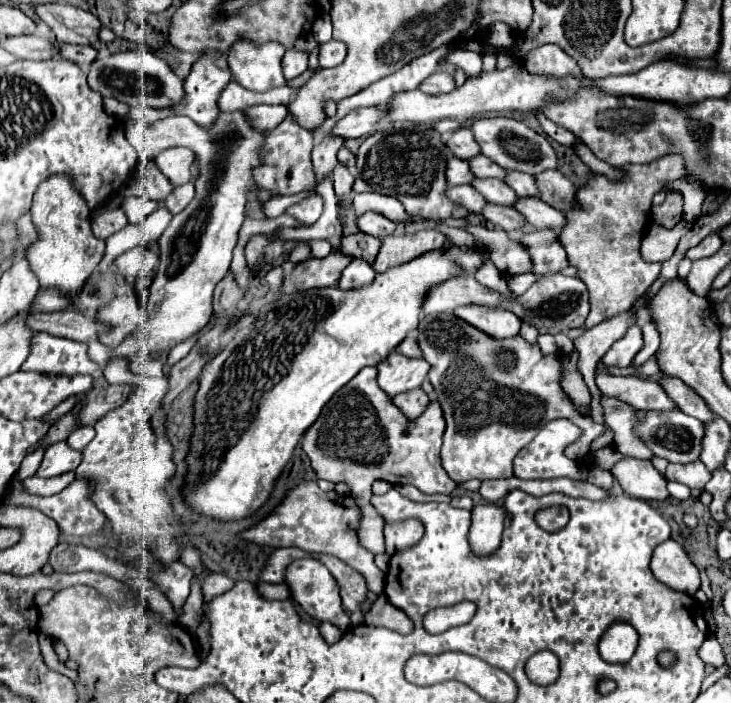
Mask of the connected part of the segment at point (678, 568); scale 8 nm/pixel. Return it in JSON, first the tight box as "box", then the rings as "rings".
{"box":[650,542,700,596],"rings":[[[664,542],[658,546],[654,550],[650,568],[660,582],[672,586],[674,590],[682,590],[684,594],[694,596],[700,588],[698,568],[690,562],[688,554],[678,542]]]}

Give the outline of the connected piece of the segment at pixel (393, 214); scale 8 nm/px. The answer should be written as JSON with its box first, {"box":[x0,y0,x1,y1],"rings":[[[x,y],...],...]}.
{"box":[352,192,408,222],"rings":[[[376,192],[354,194],[352,206],[354,206],[356,216],[362,216],[364,212],[378,212],[378,214],[394,220],[394,222],[406,222],[408,220],[404,206],[392,196],[384,196],[384,194],[376,194]]]}

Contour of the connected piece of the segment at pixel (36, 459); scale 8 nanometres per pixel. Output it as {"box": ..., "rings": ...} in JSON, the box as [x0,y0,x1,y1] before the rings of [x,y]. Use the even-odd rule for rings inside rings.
{"box":[18,450,44,480],"rings":[[[36,450],[34,454],[28,454],[28,456],[22,460],[22,466],[20,466],[20,470],[18,470],[18,478],[20,478],[20,480],[26,480],[26,478],[34,476],[34,472],[38,470],[38,464],[40,464],[42,456],[44,456],[44,450]]]}

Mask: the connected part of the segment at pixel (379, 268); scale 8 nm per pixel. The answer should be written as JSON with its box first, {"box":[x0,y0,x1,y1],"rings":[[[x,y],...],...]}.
{"box":[372,230,446,272],"rings":[[[418,230],[412,234],[392,234],[382,240],[382,248],[372,264],[376,272],[386,272],[392,266],[398,266],[402,262],[408,262],[410,258],[416,258],[418,254],[424,254],[426,250],[434,250],[438,246],[444,246],[446,236],[438,230]]]}

